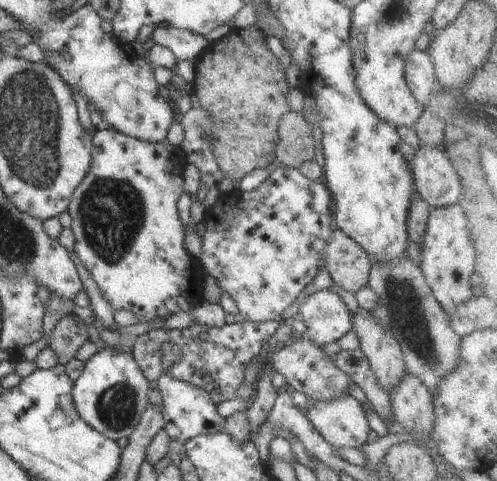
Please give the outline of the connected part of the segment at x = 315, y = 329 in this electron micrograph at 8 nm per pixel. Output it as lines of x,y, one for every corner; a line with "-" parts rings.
330,289
301,298
299,313
306,328
305,336
320,346
336,342
353,330
353,314
344,300

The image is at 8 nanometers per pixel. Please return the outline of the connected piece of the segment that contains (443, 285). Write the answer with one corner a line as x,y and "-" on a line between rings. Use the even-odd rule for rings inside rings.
452,204
450,208
431,208
420,250
420,268
436,302
446,314
452,314
460,304
472,298
470,276
475,272
476,255
462,207

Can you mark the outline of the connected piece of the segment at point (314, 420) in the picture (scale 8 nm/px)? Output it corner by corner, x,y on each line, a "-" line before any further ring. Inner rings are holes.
344,396
334,402
318,402
307,398
305,415
333,449
362,449
368,444
369,422
354,397

